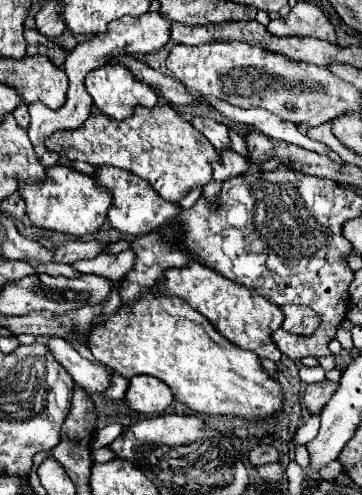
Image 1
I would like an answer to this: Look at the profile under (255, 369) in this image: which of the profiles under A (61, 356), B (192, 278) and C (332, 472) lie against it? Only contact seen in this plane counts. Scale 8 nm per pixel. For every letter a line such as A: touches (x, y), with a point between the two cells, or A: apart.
A: touches (107, 366)
B: touches (209, 322)
C: apart

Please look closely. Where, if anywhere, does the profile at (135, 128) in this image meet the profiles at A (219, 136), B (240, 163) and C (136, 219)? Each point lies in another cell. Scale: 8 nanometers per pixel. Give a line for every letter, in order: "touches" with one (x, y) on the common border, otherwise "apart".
A: touches (202, 135)
B: touches (211, 165)
C: touches (142, 179)

